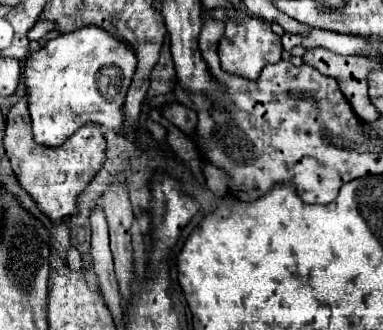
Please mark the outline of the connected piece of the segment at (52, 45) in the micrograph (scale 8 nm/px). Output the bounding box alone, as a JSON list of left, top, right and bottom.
[24,26,136,146]

